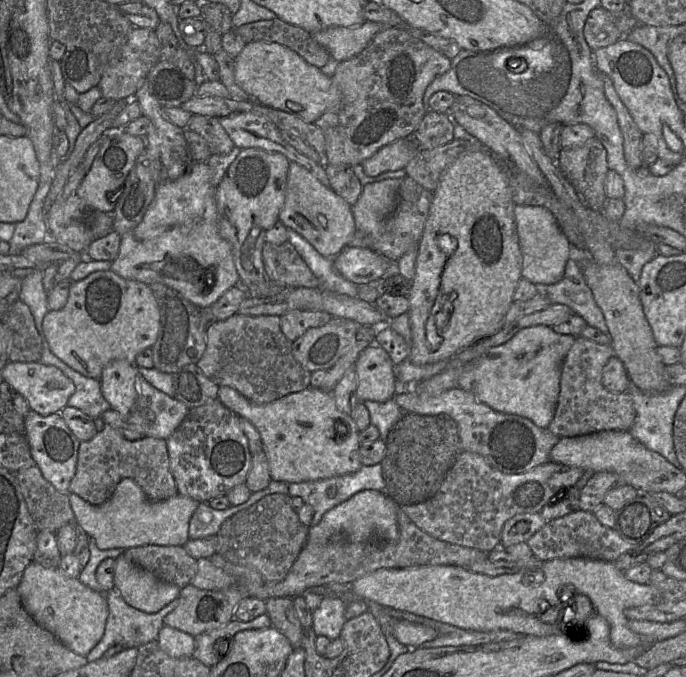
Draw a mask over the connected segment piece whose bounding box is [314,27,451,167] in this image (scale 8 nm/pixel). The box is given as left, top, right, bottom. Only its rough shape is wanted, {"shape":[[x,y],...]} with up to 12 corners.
{"shape":[[383,28],[331,76],[324,164],[413,137],[451,59]]}

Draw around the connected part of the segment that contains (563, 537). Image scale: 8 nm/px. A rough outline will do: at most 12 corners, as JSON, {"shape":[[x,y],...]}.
{"shape":[[592,511],[552,519],[528,541],[542,561],[614,562],[639,544]]}

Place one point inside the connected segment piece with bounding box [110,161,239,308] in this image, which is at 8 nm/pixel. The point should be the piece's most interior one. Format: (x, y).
(177, 243)

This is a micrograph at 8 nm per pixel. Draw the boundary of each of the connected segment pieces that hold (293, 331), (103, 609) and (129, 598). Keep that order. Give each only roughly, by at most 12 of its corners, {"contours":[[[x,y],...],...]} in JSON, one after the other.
{"contours":[[[289,310],[280,329],[293,342],[306,330],[323,326],[324,311]],[[33,561],[26,612],[86,657],[103,637],[105,594]],[[124,554],[116,558],[114,586],[128,605],[146,613],[178,599],[162,581]]]}

